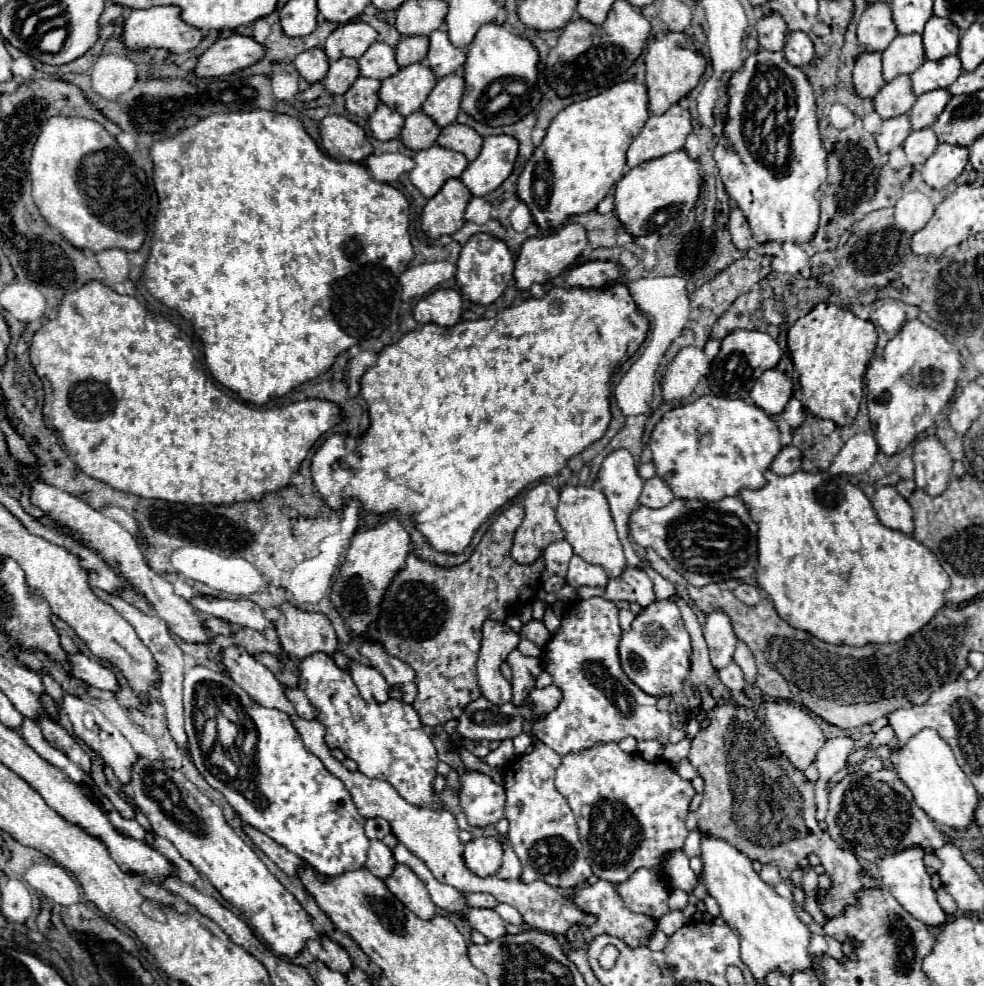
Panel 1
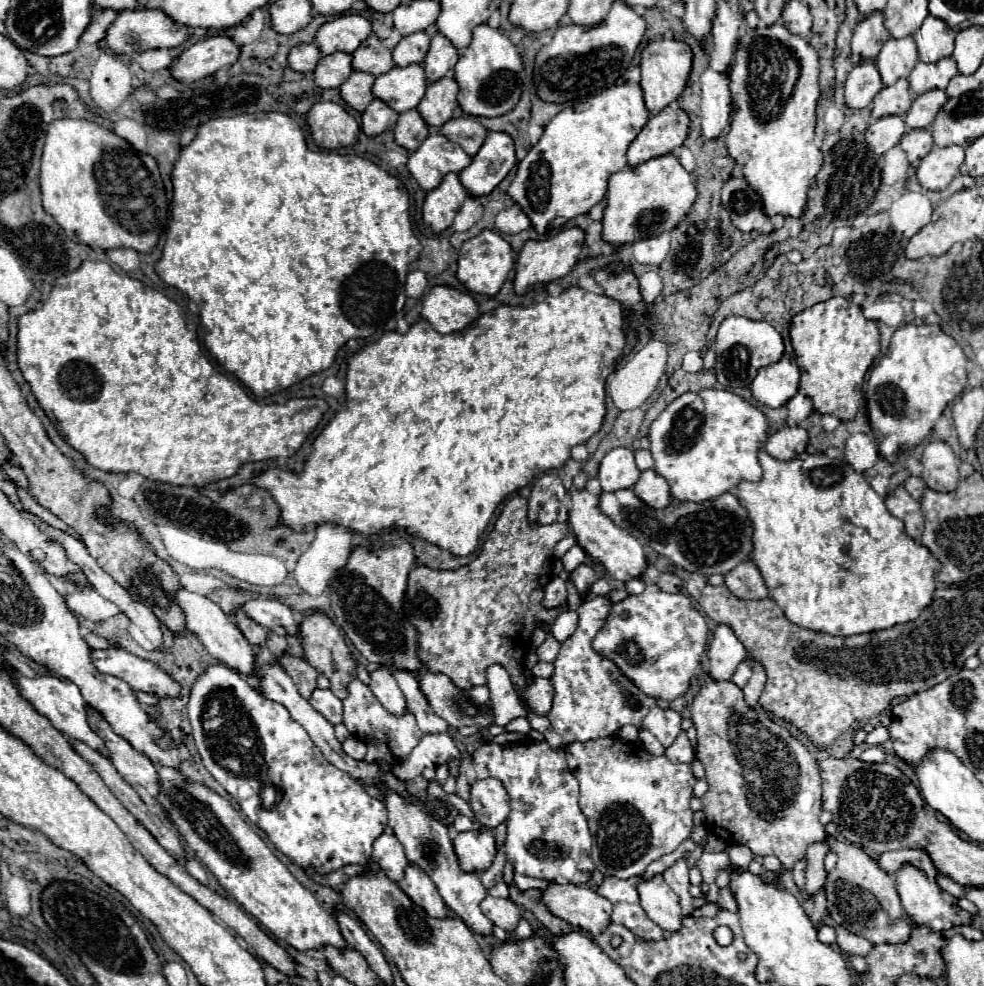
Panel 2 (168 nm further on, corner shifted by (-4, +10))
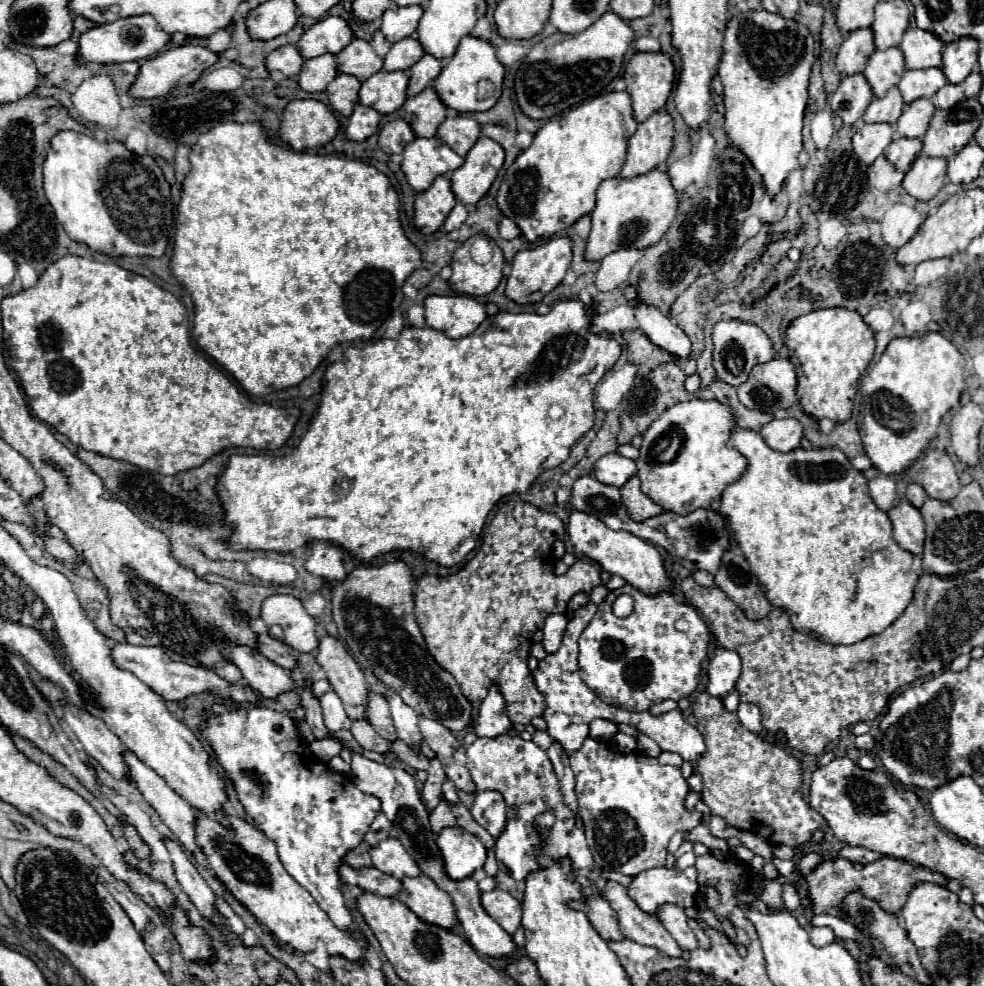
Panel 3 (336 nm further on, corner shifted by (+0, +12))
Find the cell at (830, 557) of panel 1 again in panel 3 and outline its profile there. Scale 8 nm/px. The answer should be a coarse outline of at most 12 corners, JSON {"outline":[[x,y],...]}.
{"outline":[[839,449],[773,451],[719,513],[797,631],[857,643],[913,555]]}

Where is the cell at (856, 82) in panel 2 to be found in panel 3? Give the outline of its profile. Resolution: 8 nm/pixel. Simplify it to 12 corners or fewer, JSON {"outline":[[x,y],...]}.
{"outline":[[861,73],[843,77],[831,109],[851,127],[873,93]]}

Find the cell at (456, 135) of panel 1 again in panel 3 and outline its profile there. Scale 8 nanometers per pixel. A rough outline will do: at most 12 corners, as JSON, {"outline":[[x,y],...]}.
{"outline":[[467,115],[447,117],[437,137],[465,157],[479,123]]}

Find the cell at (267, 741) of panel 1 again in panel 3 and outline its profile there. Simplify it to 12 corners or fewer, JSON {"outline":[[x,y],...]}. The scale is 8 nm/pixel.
{"outline":[[261,705],[201,723],[245,813],[339,929],[381,801]]}

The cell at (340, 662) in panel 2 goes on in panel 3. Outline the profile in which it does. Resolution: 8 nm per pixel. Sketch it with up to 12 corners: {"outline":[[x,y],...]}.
{"outline":[[323,635],[315,659],[349,719],[367,719],[369,683],[347,649]]}

